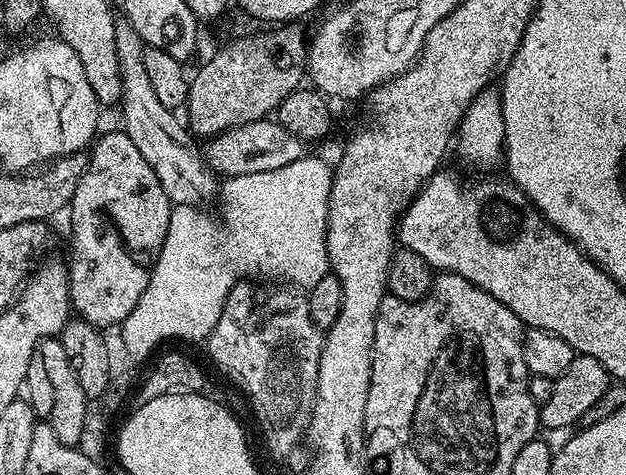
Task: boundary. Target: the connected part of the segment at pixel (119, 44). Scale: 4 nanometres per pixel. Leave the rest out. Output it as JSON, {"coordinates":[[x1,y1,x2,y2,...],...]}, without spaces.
{"coordinates":[[117,23,116,49,118,50,118,66,120,67,120,81,122,82,119,107,121,109,124,108,123,131,128,133,130,142,134,142,134,146,138,146,138,154,142,154,142,158,146,158,150,170,154,170,158,182,162,182,162,190,166,190,166,194,173,205,191,204,193,206,204,206,204,203,211,196,213,199,217,195,217,173,213,172,205,164,201,149,198,144,196,148,195,142,197,143,197,141,194,139,193,133,186,127,185,121,181,117,179,120,176,117,179,115,173,109,162,106,162,102,155,96,154,90,150,86,150,78,146,75,146,66,144,65,145,47,144,40,133,30,129,23]]}

